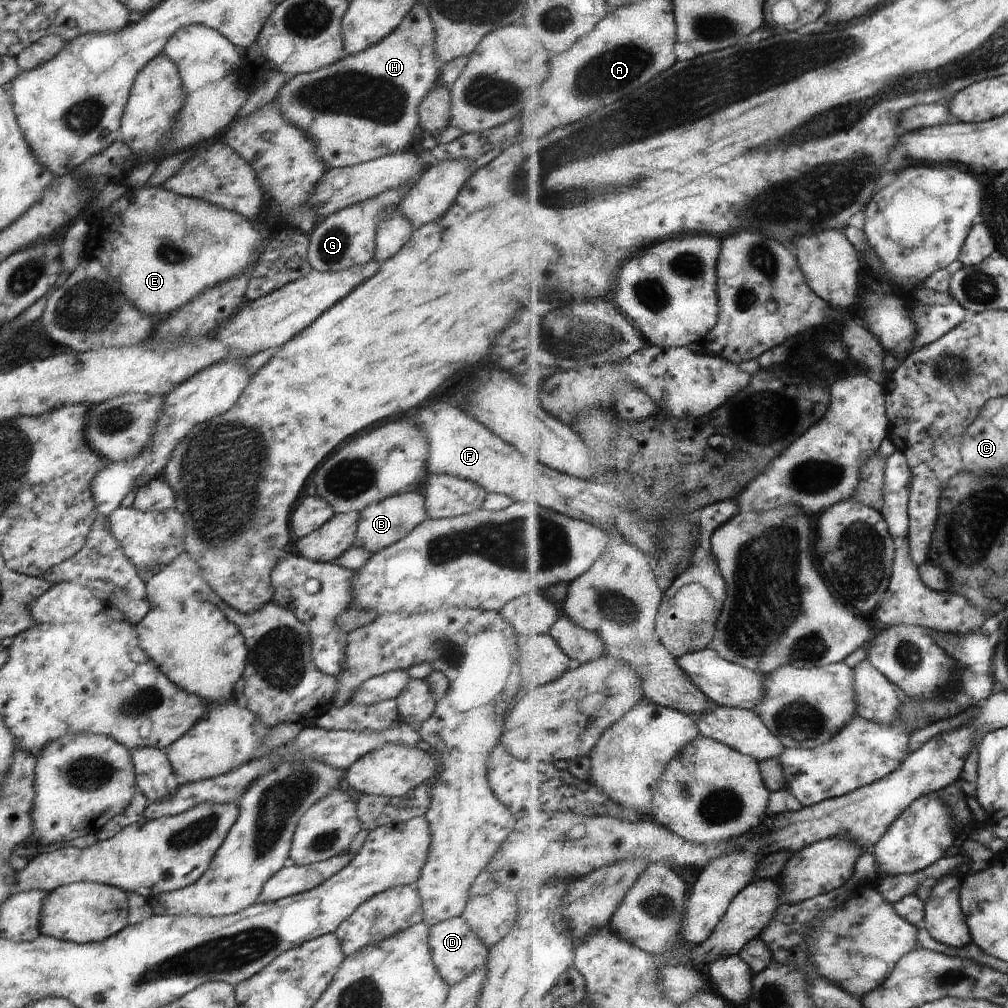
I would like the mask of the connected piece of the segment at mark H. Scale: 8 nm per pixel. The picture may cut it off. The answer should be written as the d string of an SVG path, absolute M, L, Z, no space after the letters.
M416 2L416 4L408 11L404 20L402 20L402 22L398 25L398 28L395 28L388 36L386 36L386 38L379 40L378 44L375 44L358 54L348 55L330 66L319 68L311 73L302 73L288 79L279 90L279 94L275 99L278 100L279 111L286 121L288 121L291 125L297 126L307 136L307 138L310 138L312 142L314 142L315 148L317 149L317 156L321 161L323 161L328 170L356 166L360 163L365 163L366 161L373 161L374 159L387 157L388 155L393 155L398 151L402 151L404 150L404 146L406 147L410 144L410 142L412 142L414 132L416 132L416 128L418 128L418 105L430 92L430 90L441 84L440 68L442 68L443 64L438 62L435 57L435 48L433 45L434 37L435 32L433 24L427 10L425 9L425 5Z

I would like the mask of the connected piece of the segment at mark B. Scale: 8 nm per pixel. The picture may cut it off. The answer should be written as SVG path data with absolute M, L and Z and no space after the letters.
M418 490L397 494L384 500L370 503L360 512L353 546L372 554L380 552L382 549L402 540L428 518L429 516L425 509L425 497Z

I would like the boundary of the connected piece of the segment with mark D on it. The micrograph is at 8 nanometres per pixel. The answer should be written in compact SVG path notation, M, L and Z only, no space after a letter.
M462 916L452 917L431 926L428 942L436 970L450 987L487 964L488 947L472 932L470 925Z

